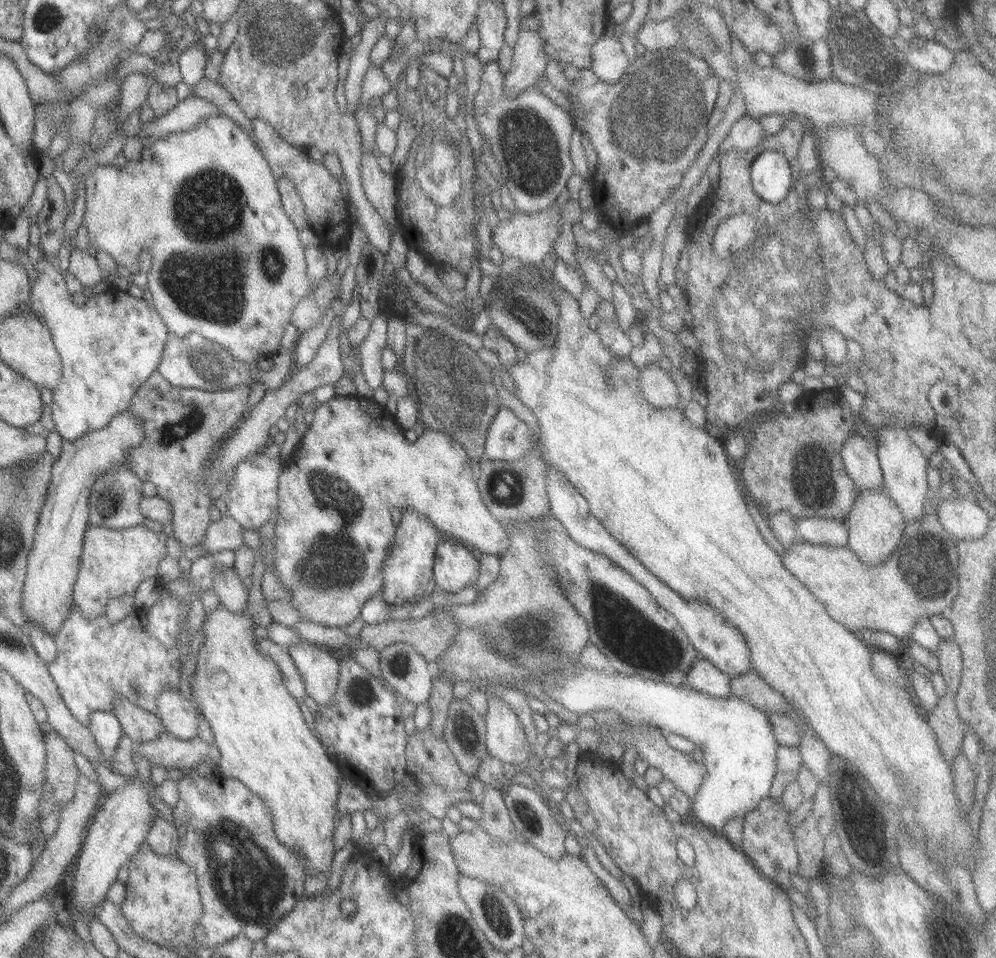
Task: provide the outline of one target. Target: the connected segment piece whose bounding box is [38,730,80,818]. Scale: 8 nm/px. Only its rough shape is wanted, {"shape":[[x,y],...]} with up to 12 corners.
{"shape":[[48,730],[40,818],[73,798],[74,752]]}

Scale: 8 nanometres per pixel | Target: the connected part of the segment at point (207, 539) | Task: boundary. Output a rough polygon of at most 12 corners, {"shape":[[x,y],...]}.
{"shape":[[222,514],[198,545],[205,554],[241,547],[243,528]]}

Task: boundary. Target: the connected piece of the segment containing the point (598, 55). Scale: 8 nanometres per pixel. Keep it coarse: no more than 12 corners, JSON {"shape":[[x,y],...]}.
{"shape":[[608,32],[594,42],[588,70],[606,83],[631,64]]}

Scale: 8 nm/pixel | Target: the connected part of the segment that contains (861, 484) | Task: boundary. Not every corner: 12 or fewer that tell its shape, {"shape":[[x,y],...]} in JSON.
{"shape":[[847,436],[843,471],[859,491],[882,488],[872,436]]}

